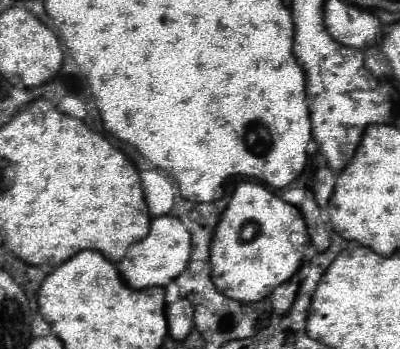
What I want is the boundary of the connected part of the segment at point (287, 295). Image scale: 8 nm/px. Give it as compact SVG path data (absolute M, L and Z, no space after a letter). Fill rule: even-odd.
M295 279L281 283L281 287L275 287L273 293L271 293L275 313L283 315L285 311L289 311L289 307L293 305L293 299L295 299L295 295L297 295L297 291L299 291L299 283L297 283Z

